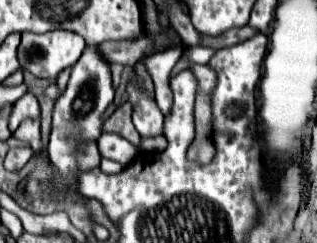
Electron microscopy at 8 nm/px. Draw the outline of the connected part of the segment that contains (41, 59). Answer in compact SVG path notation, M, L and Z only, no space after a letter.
M51 30L45 34L35 34L35 32L23 32L23 40L19 44L17 50L17 60L21 64L23 70L29 70L33 76L37 78L57 78L59 72L63 72L65 68L73 66L79 56L85 50L85 40L83 36L75 34L75 32L67 32L67 30Z

